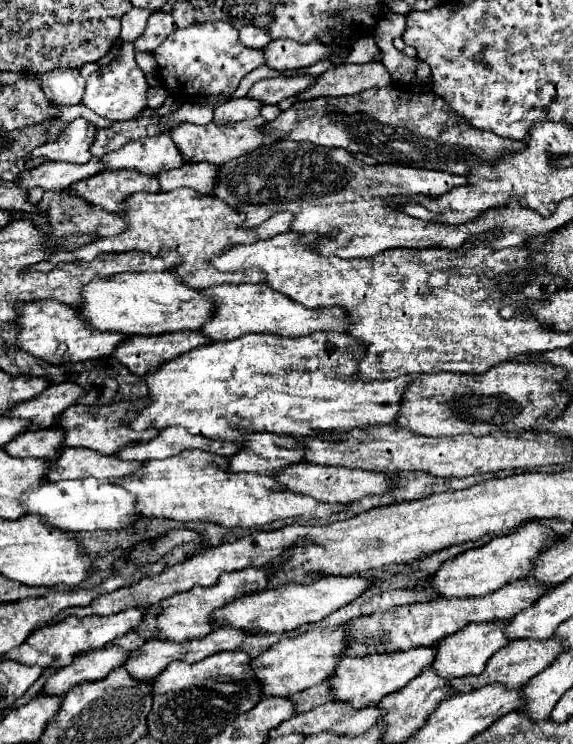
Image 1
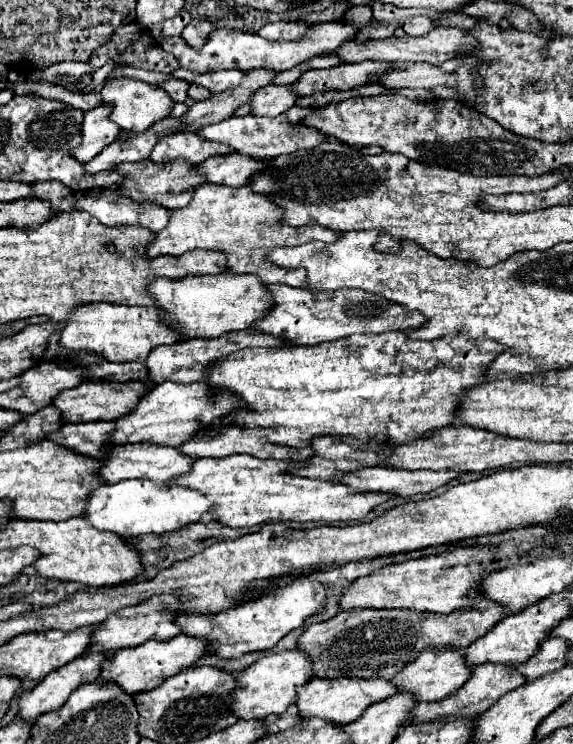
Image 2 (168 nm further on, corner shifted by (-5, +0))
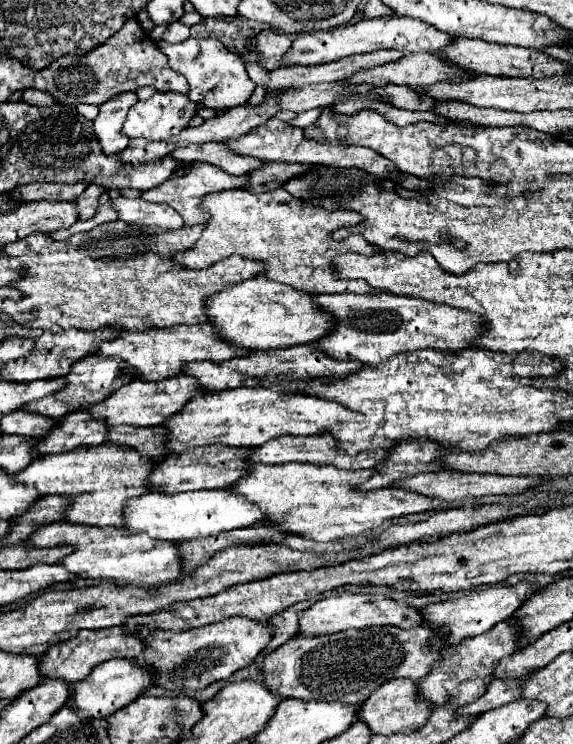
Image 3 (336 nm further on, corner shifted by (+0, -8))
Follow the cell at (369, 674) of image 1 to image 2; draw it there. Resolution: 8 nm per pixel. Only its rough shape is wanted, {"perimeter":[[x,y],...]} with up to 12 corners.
{"perimeter":[[313,678],[297,692],[301,720],[345,726],[393,696],[387,680]]}

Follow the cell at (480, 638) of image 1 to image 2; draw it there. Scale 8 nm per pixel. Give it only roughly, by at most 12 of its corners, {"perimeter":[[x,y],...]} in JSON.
{"perimeter":[[423,650],[391,682],[437,702],[469,680],[461,650]]}

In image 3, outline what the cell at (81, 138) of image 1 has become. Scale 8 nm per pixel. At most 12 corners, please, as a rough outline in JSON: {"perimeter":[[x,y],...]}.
{"perimeter":[[124,92],[100,106],[92,130],[106,156],[130,140],[120,132],[138,98]]}

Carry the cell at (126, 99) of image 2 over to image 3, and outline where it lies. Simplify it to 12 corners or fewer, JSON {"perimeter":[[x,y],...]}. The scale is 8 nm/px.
{"perimeter":[[186,94],[138,100],[122,126],[128,138],[168,140],[196,114]]}

